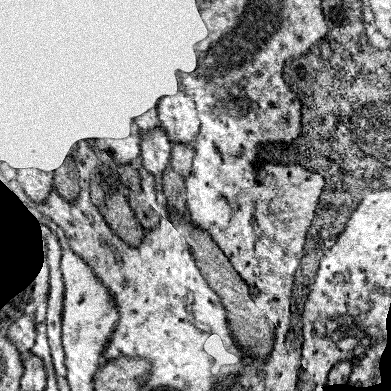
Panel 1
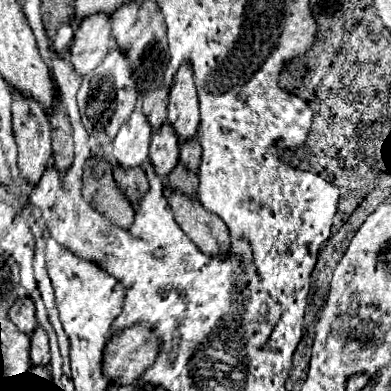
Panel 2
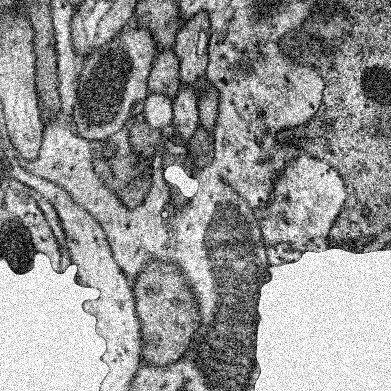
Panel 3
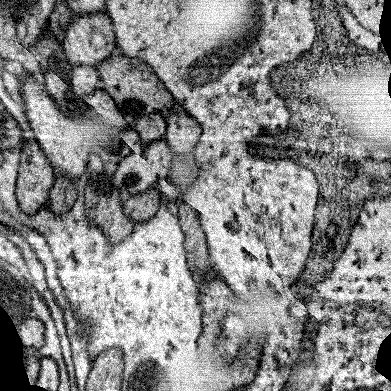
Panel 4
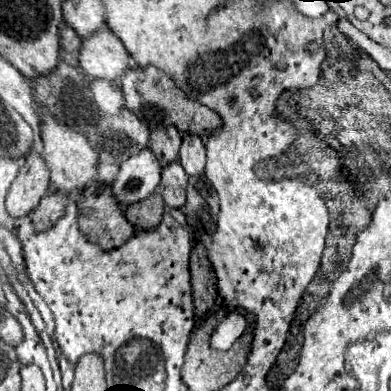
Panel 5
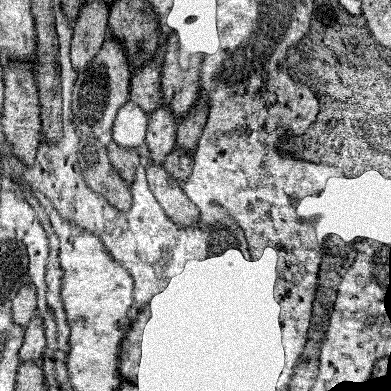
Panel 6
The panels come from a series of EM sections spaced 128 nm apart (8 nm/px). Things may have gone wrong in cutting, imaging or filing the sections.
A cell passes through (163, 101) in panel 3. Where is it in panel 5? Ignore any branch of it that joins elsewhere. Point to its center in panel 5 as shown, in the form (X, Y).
(139, 176)

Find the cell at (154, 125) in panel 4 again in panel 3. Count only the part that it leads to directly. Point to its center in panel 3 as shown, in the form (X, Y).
(164, 79)

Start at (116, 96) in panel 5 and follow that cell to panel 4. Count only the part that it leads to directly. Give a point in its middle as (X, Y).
(85, 77)

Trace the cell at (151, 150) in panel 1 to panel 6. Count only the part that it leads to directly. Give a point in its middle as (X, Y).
(160, 140)

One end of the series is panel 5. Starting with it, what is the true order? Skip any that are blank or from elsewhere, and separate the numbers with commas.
5, 4, 1, 2, 6, 3

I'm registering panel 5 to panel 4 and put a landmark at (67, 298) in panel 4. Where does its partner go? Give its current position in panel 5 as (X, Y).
(54, 296)

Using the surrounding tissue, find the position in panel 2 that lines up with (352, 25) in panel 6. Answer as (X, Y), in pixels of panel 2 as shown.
(361, 2)

